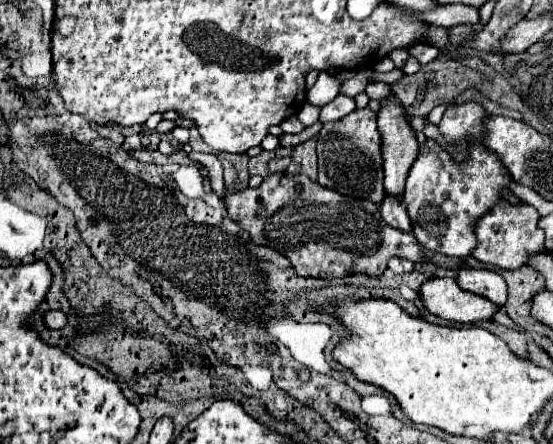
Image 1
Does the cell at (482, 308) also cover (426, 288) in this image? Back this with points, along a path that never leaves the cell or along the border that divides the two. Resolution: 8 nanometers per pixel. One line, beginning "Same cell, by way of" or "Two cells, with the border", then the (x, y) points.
Same cell, by way of (463, 310), (438, 295)

